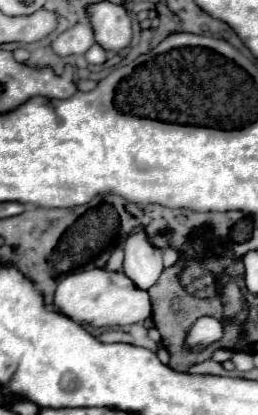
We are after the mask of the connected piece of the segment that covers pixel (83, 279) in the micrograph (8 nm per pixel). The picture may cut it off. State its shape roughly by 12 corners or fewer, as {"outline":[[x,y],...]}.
{"outline":[[123,272],[63,278],[55,308],[93,328],[151,316],[149,294]]}

